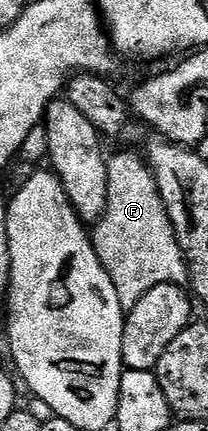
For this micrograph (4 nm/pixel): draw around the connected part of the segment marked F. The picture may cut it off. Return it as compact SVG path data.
M111 155L107 161L109 201L105 213L90 232L97 257L117 289L123 311L131 311L137 301L156 285L186 286L188 265L181 253L169 213L161 201L151 168L135 155Z

